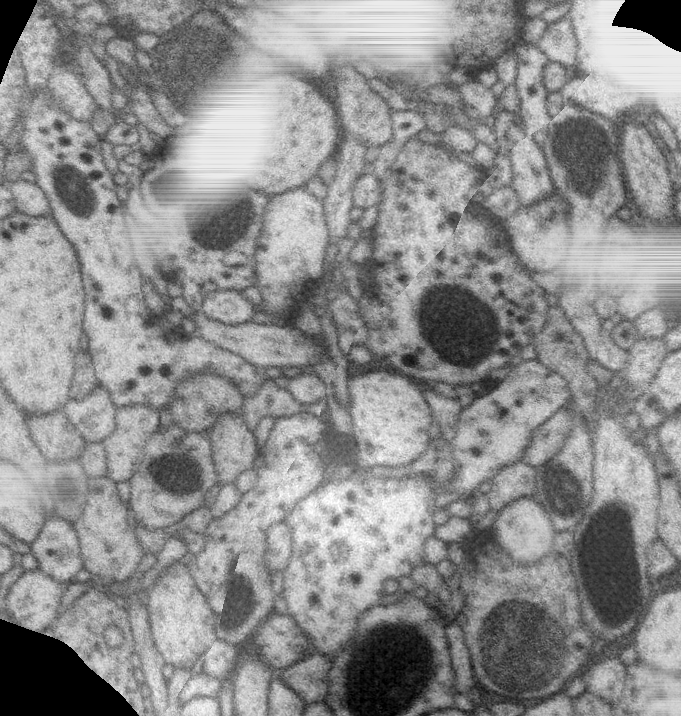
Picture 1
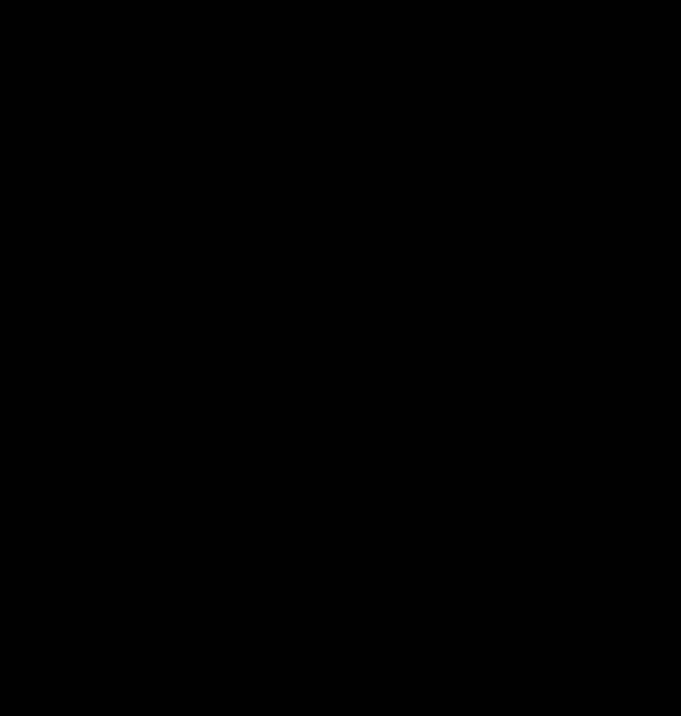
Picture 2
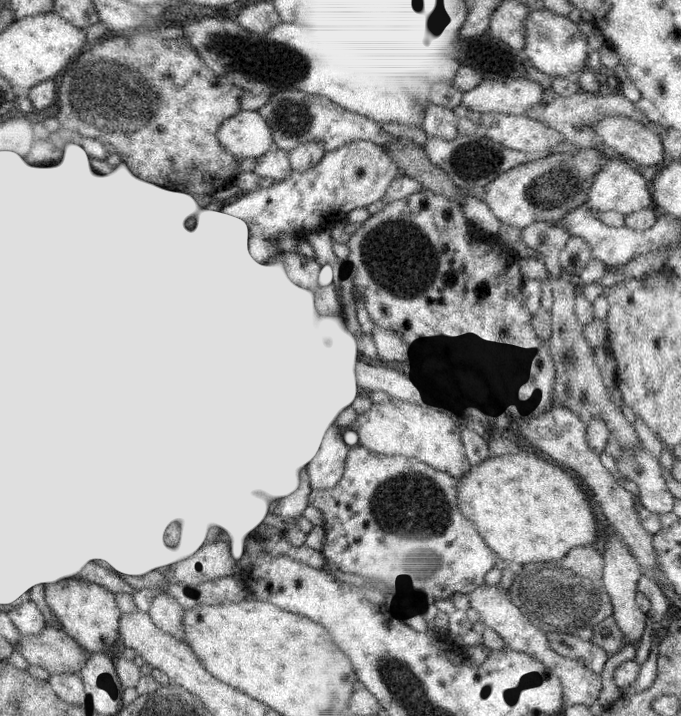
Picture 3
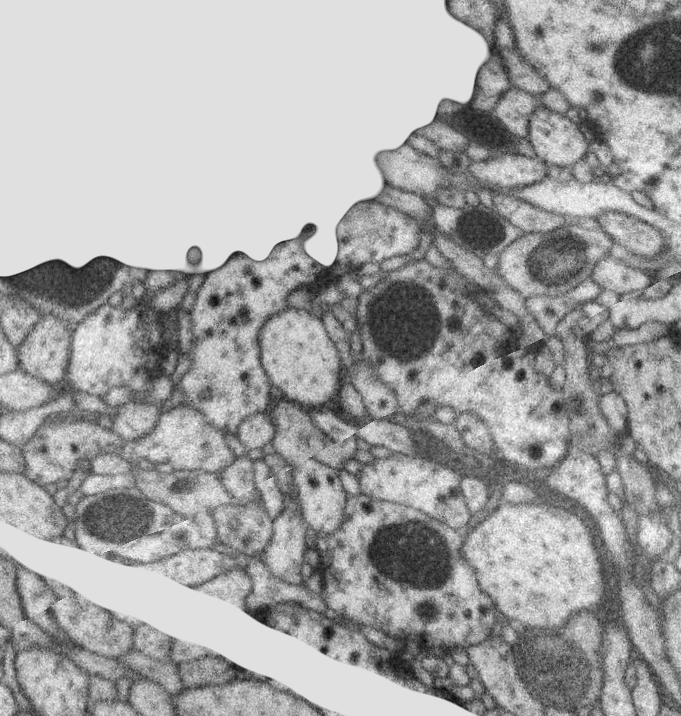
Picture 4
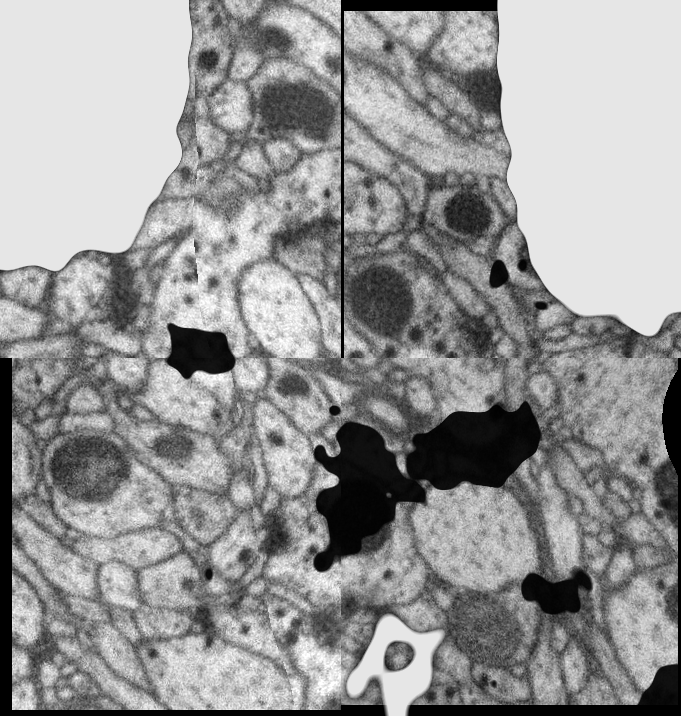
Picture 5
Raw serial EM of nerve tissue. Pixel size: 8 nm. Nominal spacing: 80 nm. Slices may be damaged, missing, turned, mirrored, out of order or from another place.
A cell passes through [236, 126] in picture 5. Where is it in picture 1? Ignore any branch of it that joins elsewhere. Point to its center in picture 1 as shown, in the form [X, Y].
[524, 529]

